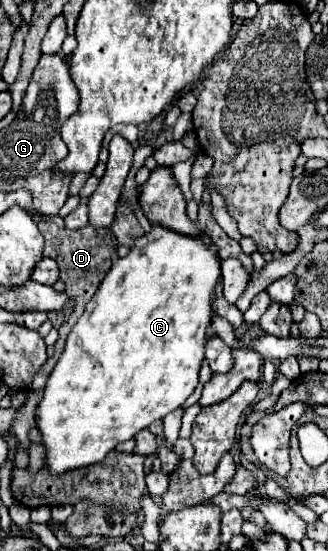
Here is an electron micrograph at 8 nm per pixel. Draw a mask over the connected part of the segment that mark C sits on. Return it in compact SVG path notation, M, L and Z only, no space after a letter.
M154 226L148 234L136 238L136 244L130 250L130 254L126 258L118 258L112 264L112 268L106 274L106 278L102 280L100 288L92 296L92 300L86 304L84 314L74 324L74 328L66 340L66 348L62 352L58 364L54 366L52 374L48 376L44 396L36 408L36 426L42 434L42 444L46 450L44 466L50 470L50 474L58 476L58 474L64 474L74 468L84 468L84 466L102 462L106 458L106 454L110 450L114 450L120 442L132 440L140 430L148 428L154 420L162 420L166 414L170 414L172 410L180 408L186 402L186 398L198 386L198 372L200 372L200 364L204 360L206 328L210 324L210 314L214 314L214 310L210 308L210 298L214 298L214 286L218 282L218 276L220 276L220 262L218 262L218 250L214 244L206 246L202 242L202 238L182 238L182 234L174 234L172 230L162 230L162 226Z

